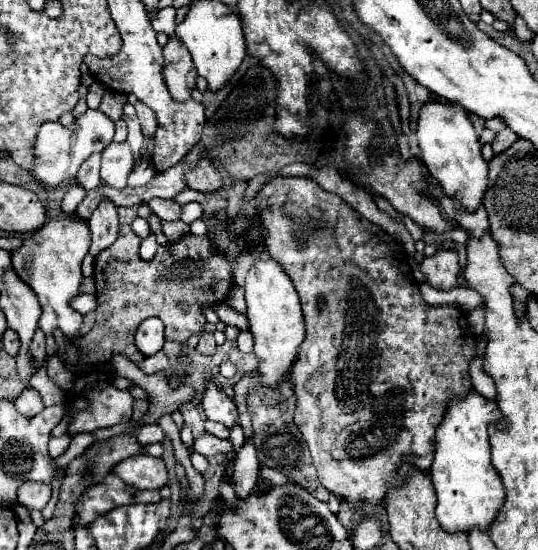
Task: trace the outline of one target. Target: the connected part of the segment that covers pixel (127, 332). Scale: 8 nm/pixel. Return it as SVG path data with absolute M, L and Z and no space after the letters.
M122 225L114 245L110 245L96 257L94 283L96 283L96 297L98 297L98 321L94 323L90 333L86 333L80 339L74 339L74 343L82 349L82 361L76 367L88 365L88 363L100 363L104 359L110 359L116 353L126 355L134 365L140 365L146 357L136 349L134 333L136 333L136 327L149 317L158 317L162 320L165 325L166 340L179 343L188 341L194 333L200 333L206 325L202 311L226 301L230 289L234 287L234 279L224 251L214 249L212 229L208 229L208 233L202 237L188 233L174 241L168 241L168 245L160 245L154 259L150 261L144 261L138 251L140 251L140 237L130 229L130 225Z

